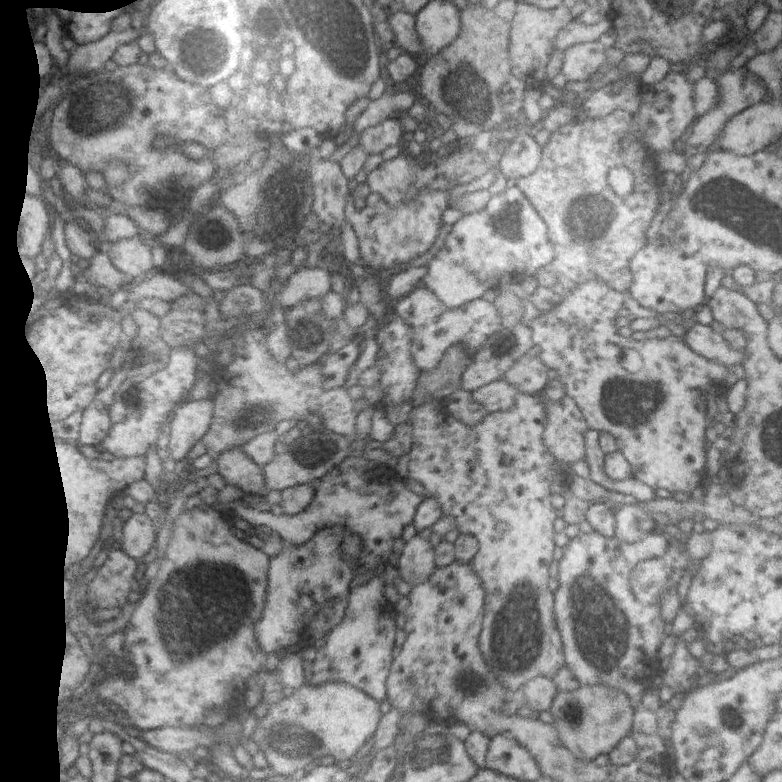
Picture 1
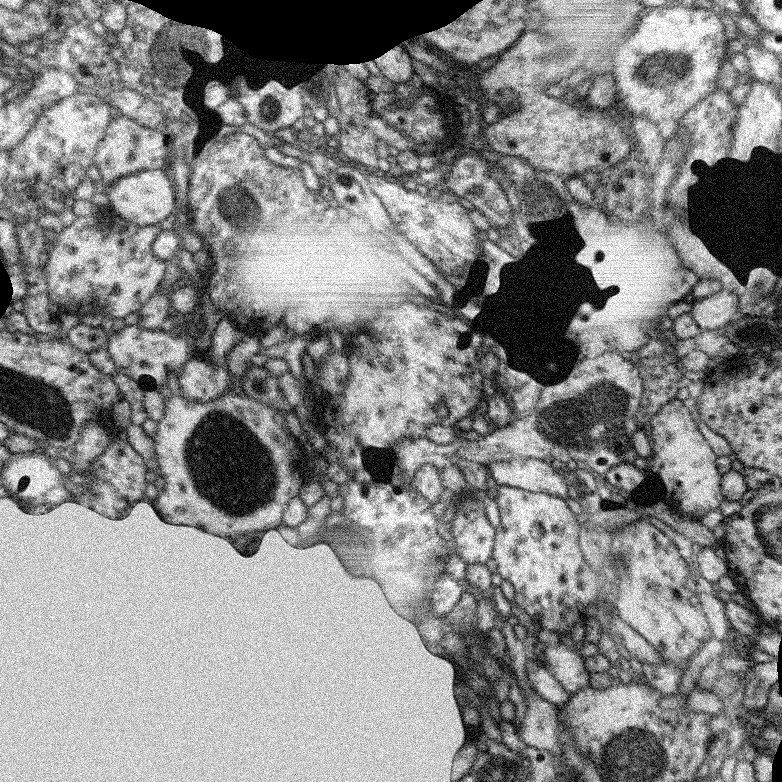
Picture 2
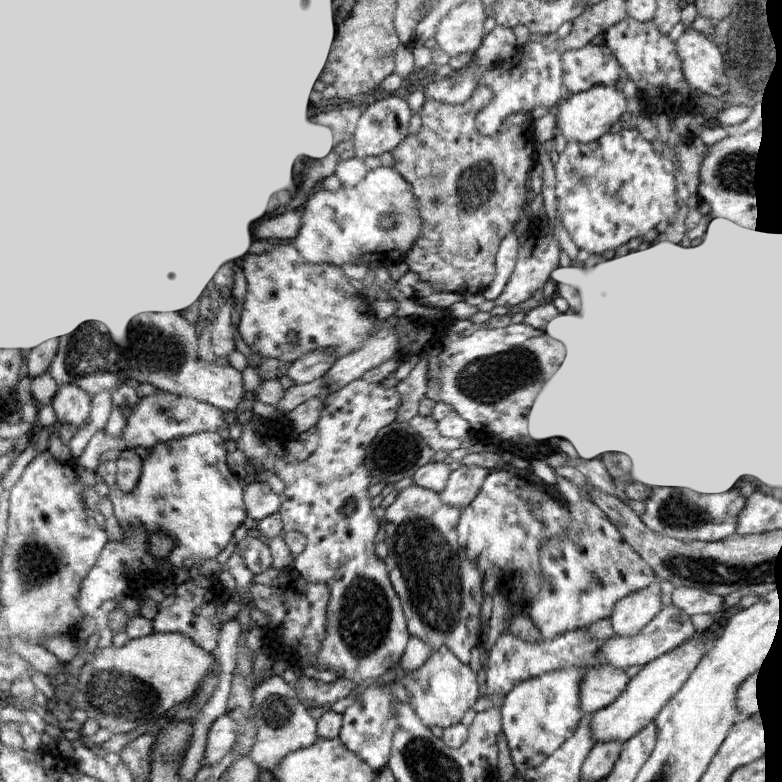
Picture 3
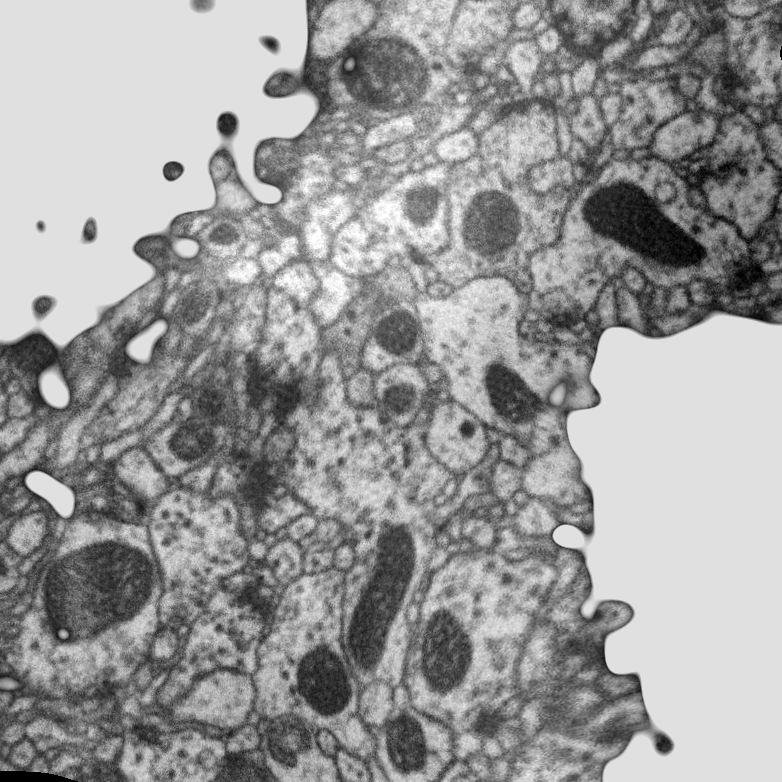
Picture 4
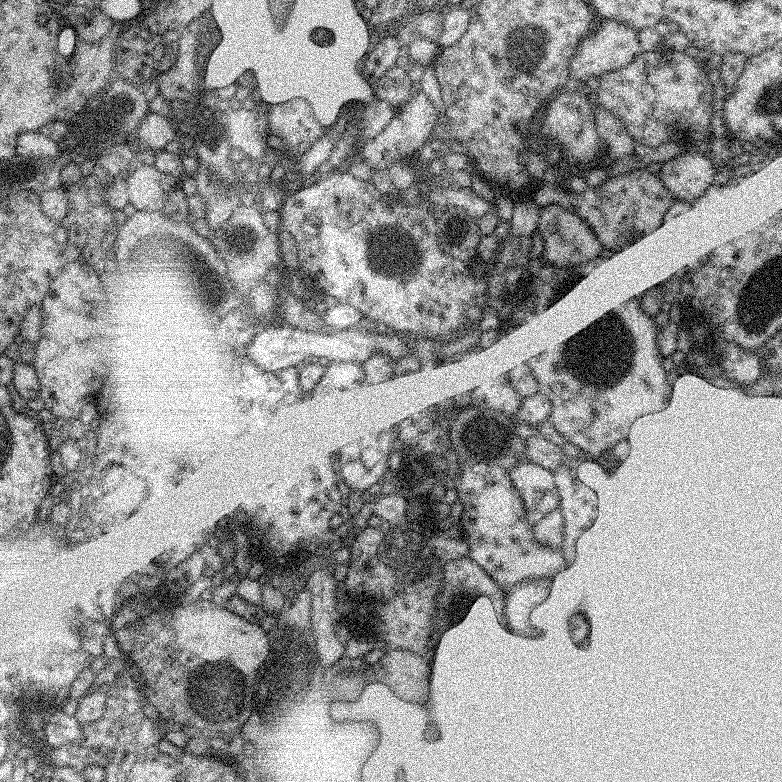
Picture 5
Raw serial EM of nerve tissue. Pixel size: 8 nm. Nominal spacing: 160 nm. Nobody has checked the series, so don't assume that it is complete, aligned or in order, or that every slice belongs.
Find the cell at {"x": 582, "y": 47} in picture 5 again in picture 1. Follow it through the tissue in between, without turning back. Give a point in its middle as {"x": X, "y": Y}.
{"x": 763, "y": 124}

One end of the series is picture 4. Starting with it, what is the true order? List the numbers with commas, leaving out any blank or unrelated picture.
4, 1, 3, 2, 5

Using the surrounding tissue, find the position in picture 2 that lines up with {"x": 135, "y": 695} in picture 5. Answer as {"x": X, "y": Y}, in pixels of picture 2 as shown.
{"x": 713, "y": 752}

